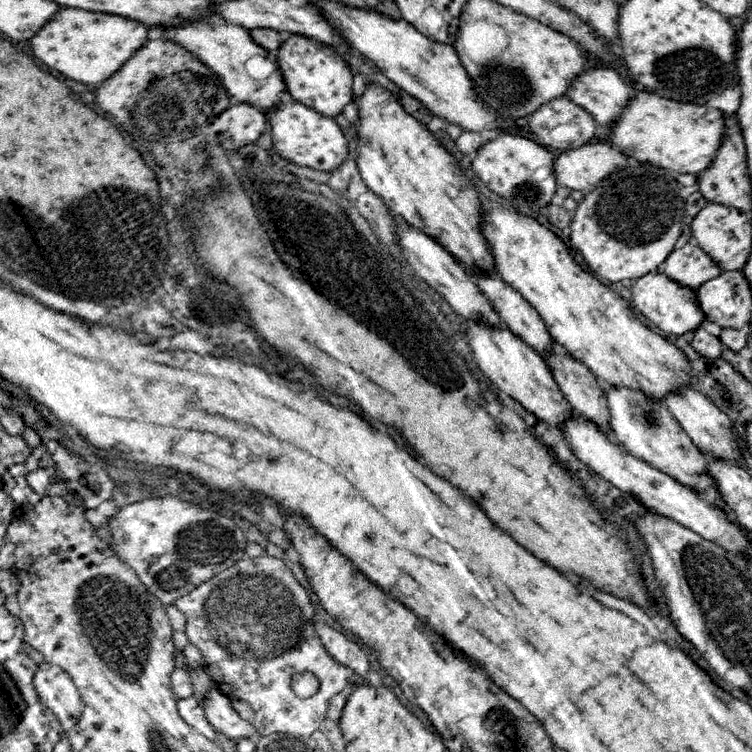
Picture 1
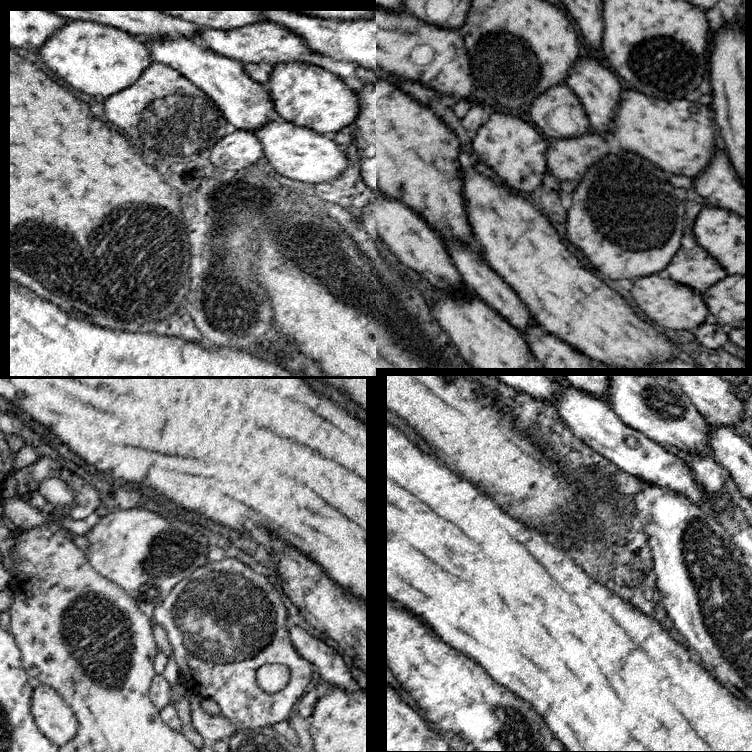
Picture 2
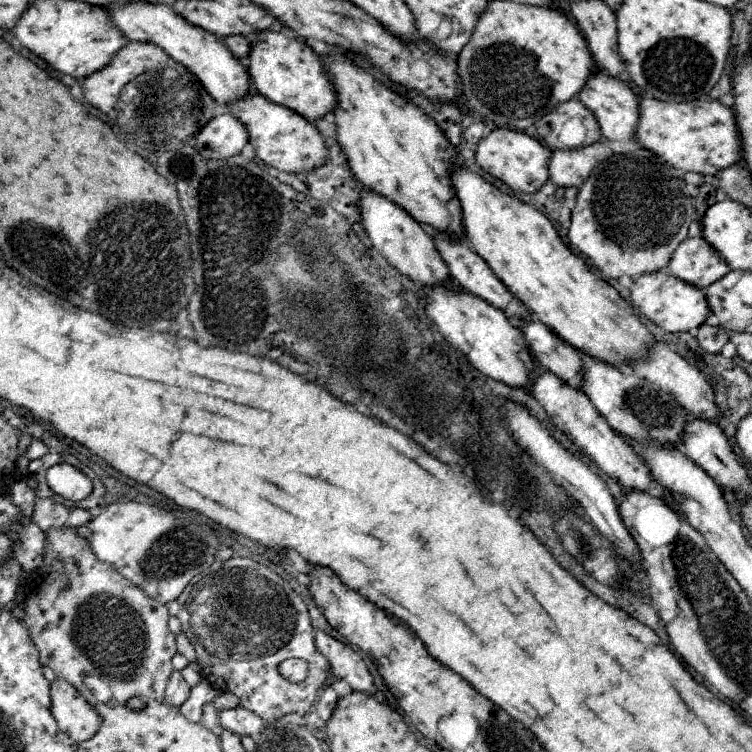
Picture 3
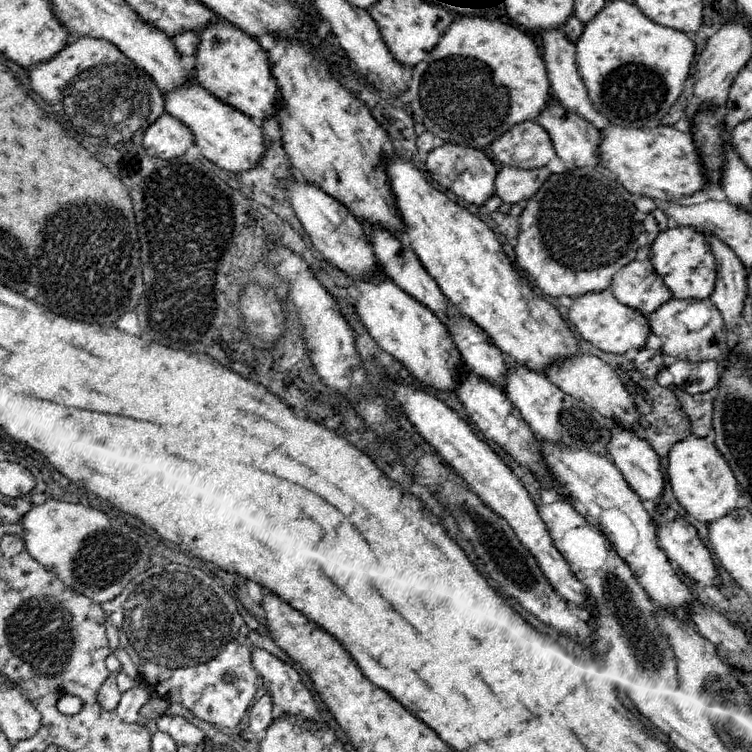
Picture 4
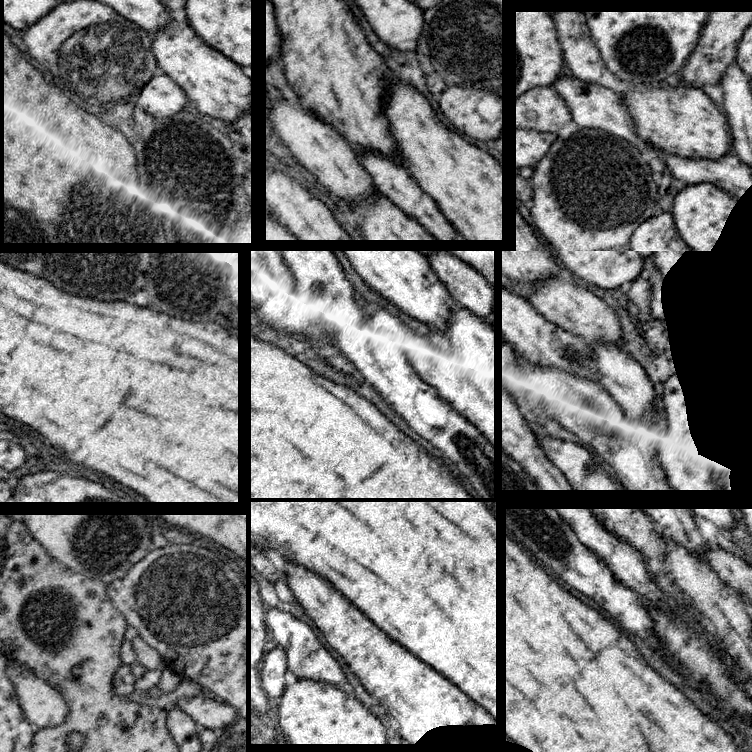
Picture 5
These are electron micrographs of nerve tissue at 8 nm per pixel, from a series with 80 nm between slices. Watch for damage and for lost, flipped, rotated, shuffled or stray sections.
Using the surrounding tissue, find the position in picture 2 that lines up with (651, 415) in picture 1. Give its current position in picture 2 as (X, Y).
(670, 404)

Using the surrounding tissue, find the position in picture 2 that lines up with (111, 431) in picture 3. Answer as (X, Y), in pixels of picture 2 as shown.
(99, 438)

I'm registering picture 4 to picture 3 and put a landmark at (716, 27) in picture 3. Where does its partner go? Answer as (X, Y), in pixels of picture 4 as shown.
(672, 53)

